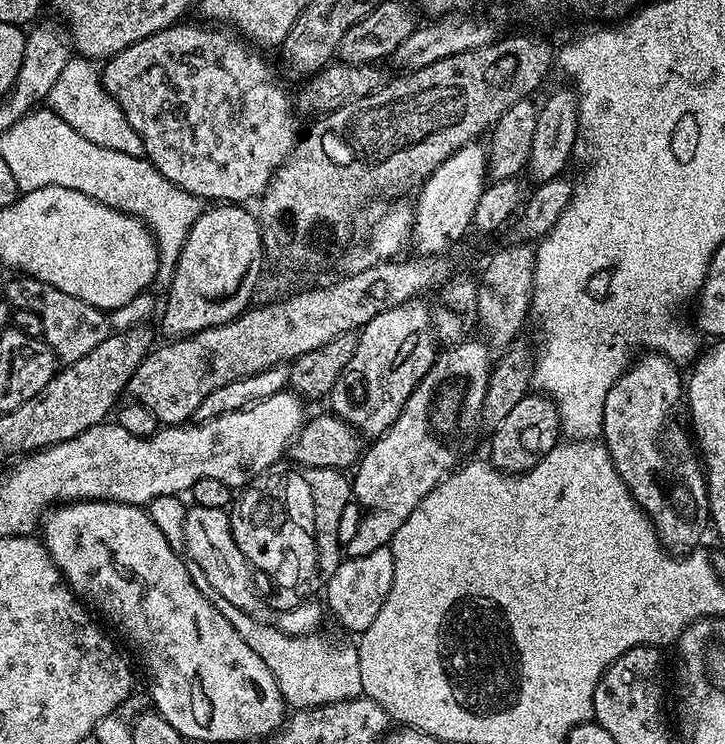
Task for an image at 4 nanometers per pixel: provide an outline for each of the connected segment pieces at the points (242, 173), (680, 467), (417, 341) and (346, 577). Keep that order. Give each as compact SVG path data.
M188 23L171 24L166 30L158 30L158 34L150 34L150 38L142 38L142 42L134 42L134 46L122 50L117 56L109 56L102 64L104 89L122 106L122 112L126 114L126 120L130 122L130 126L134 126L134 130L138 130L138 138L142 138L144 156L166 179L174 182L174 186L200 197L204 202L227 202L243 205L248 202L244 200L253 199L252 201L255 201L264 195L272 180L272 173L284 165L284 160L291 155L292 149L297 144L296 120L292 117L292 112L294 113L293 101L291 99L288 101L288 96L284 93L283 86L276 81L271 66L260 57L263 55L253 45L241 39L237 33L224 26Z
M659 354L641 356L644 356L641 360L640 357L633 359L606 394L602 443L608 448L614 468L618 470L618 478L622 478L638 506L648 515L664 551L671 552L674 556L683 556L685 552L695 552L701 547L704 527L709 527L708 482L689 437L686 434L684 437L678 428L668 428L668 419L671 418L676 403L679 400L681 403L682 400L681 369L672 360Z
M420 298L407 300L366 322L356 337L354 358L346 362L346 370L334 382L331 411L352 425L361 437L380 436L396 421L402 406L406 406L406 398L436 360L438 341L432 330L429 305L424 302Z
M385 546L378 550L370 550L370 554L341 559L326 585L327 611L331 615L332 612L336 615L337 622L346 631L353 634L365 632L370 622L378 618L378 610L382 610L382 602L386 602L386 594L390 594L390 582L394 582L394 558L391 547Z

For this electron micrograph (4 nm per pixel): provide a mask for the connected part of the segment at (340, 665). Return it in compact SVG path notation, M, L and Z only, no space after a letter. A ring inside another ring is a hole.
M215 597L213 604L234 626L238 634L242 635L243 641L263 658L270 672L274 674L279 689L282 690L284 701L289 707L313 708L318 705L328 705L330 702L359 699L363 695L360 656L357 649L336 646L317 633L309 636L286 635L275 625L256 620L257 617L253 613L239 610L220 597Z

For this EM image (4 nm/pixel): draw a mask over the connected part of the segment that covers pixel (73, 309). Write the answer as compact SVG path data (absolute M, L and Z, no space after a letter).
M13 275L13 280L4 288L3 299L13 309L32 308L42 320L42 338L52 348L57 361L65 365L73 364L78 358L90 354L98 342L110 334L110 316L103 308L95 308L70 294L62 294L54 286L42 282L33 276Z

